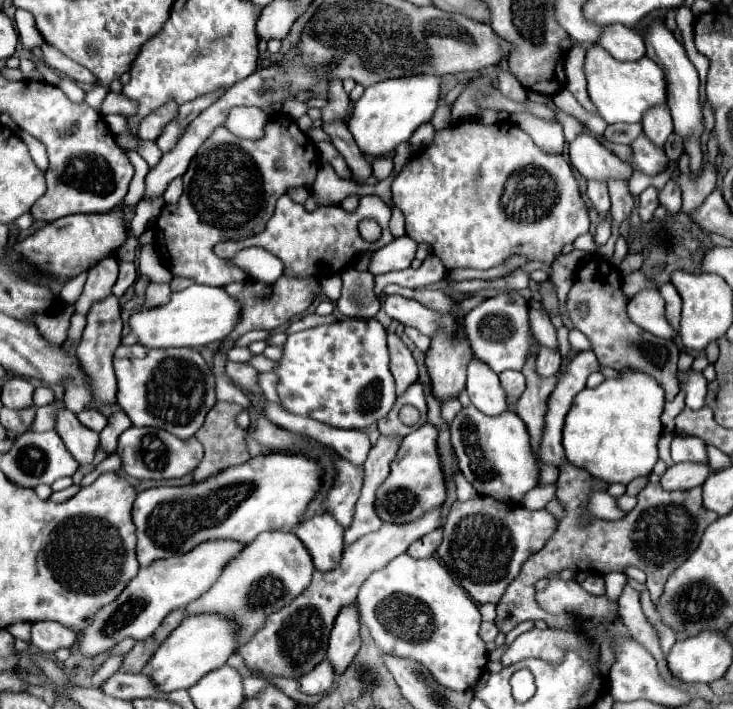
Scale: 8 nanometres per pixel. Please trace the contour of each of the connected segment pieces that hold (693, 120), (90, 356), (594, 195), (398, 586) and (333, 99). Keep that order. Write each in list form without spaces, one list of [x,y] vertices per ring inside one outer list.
[[[651,20],[647,22],[647,36],[645,36],[645,46],[647,46],[647,56],[657,62],[663,72],[665,72],[665,80],[667,80],[667,104],[673,116],[673,132],[685,142],[689,138],[695,138],[697,142],[701,142],[701,136],[705,132],[705,124],[703,124],[703,112],[701,112],[701,102],[699,102],[699,76],[695,66],[691,64],[691,60],[685,54],[685,48],[681,42],[675,40],[675,36],[667,30],[667,26],[659,20]]]
[[[111,294],[105,300],[99,300],[91,306],[91,310],[87,312],[87,326],[83,330],[81,342],[77,346],[77,356],[79,362],[83,366],[83,370],[87,372],[89,380],[91,380],[91,388],[93,388],[93,396],[97,402],[101,404],[109,404],[115,402],[115,394],[117,394],[117,386],[115,386],[115,372],[113,372],[113,352],[119,346],[121,340],[121,308],[117,298]]]
[[[587,182],[587,196],[599,214],[609,214],[609,192],[605,182]]]
[[[401,554],[385,568],[373,572],[359,590],[357,612],[383,654],[395,654],[399,658],[415,658],[417,662],[423,662],[431,670],[435,682],[449,690],[463,692],[473,688],[473,684],[481,678],[485,670],[487,648],[483,638],[479,636],[481,614],[477,610],[477,604],[435,556],[415,560],[407,554]]]
[[[331,80],[329,82],[329,102],[327,106],[321,108],[321,118],[323,122],[331,122],[337,118],[347,118],[349,114],[349,96],[343,90],[343,82],[341,80]]]

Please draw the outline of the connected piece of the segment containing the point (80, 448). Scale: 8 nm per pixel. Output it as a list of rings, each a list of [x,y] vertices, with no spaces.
[[[67,408],[57,410],[55,430],[79,464],[89,464],[93,460],[93,454],[99,446],[99,434],[87,430],[87,426],[77,420],[77,414]]]

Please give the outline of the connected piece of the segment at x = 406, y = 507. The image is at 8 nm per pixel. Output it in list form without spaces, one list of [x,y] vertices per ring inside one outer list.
[[[423,424],[419,430],[403,438],[395,460],[391,462],[391,472],[383,486],[377,490],[377,514],[383,522],[391,524],[411,524],[417,522],[427,510],[441,506],[445,500],[445,482],[437,456],[437,428]]]

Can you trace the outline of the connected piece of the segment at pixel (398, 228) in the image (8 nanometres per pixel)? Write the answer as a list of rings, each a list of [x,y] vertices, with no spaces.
[[[393,206],[393,216],[391,216],[391,222],[389,222],[389,230],[391,230],[391,234],[393,234],[395,238],[405,234],[405,218],[403,218],[401,210],[395,208],[395,206]]]

